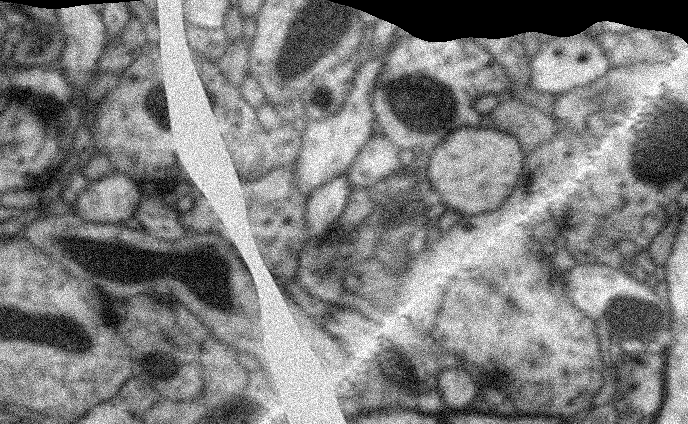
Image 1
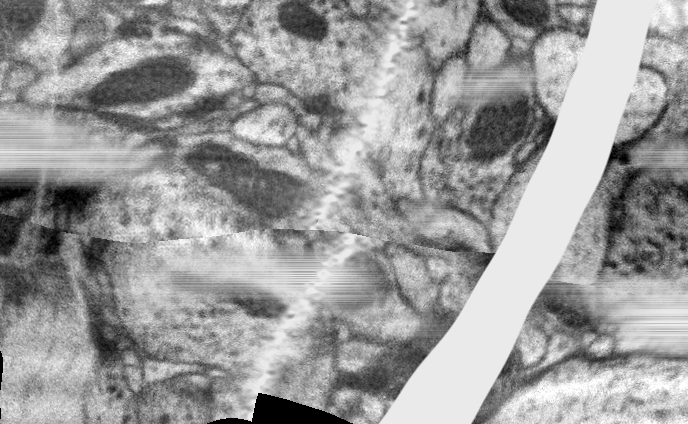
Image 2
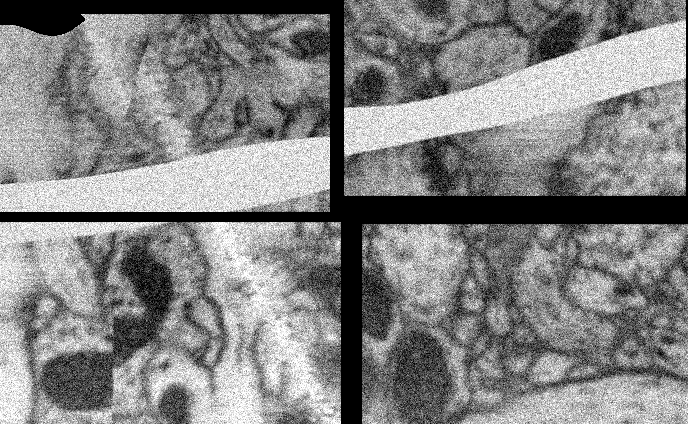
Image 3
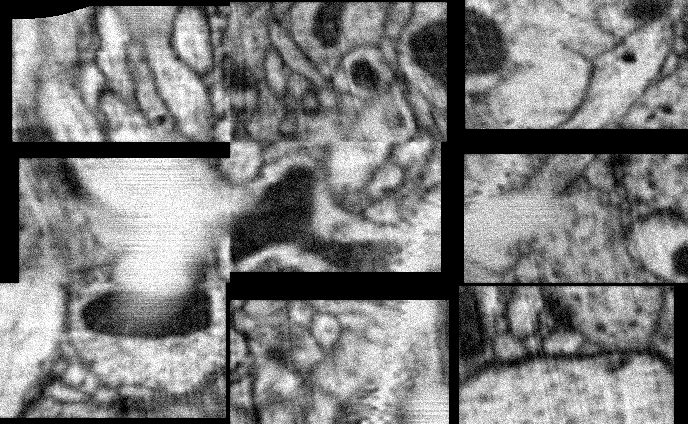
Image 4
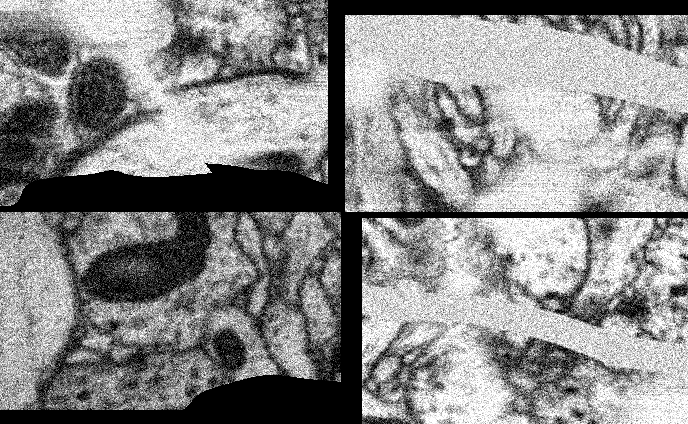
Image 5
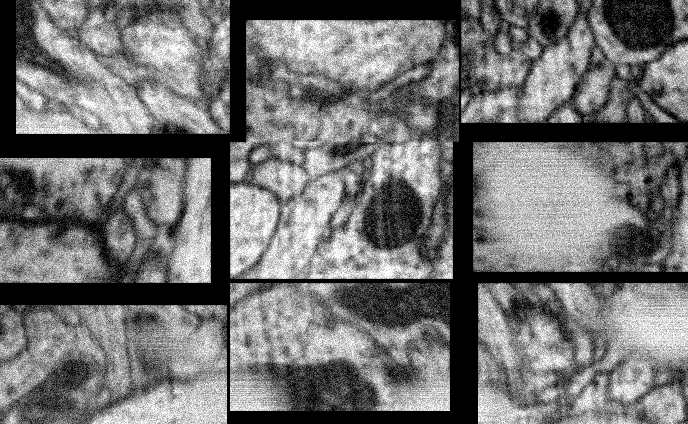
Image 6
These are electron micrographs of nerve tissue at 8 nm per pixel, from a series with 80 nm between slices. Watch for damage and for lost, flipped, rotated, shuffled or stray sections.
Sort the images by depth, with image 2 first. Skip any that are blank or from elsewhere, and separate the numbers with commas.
2, 1, 6, 4, 5, 3

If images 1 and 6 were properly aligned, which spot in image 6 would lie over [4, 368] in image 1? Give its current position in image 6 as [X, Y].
[311, 42]

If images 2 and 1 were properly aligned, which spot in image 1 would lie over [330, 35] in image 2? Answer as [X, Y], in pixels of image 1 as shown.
[217, 108]

